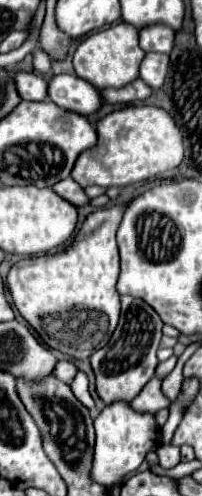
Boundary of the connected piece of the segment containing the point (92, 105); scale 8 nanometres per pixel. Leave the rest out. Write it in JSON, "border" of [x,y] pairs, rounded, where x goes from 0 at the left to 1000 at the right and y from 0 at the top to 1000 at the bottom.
{"border":[[[342,149],[262,153],[233,165],[233,194],[282,214],[411,234],[460,230],[510,210],[510,202],[490,202],[490,185],[470,173]]]}

